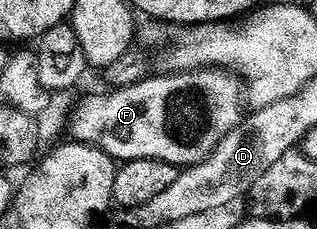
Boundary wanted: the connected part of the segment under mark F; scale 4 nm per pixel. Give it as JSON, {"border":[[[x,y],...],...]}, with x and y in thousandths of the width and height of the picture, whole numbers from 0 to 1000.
{"border":[[[672,293],[502,323],[445,336],[429,362],[356,376],[341,389],[353,397],[328,397],[319,415],[271,419],[227,485],[227,524],[215,537],[227,590],[218,594],[246,624],[303,629],[369,703],[486,686],[577,738],[647,694],[763,515],[760,367],[738,328]]]}

